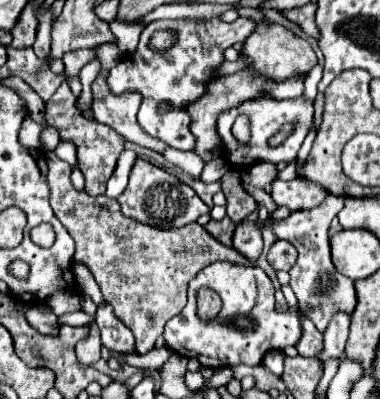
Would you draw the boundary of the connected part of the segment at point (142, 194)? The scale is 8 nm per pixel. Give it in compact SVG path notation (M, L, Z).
M143 159L135 161L131 177L129 177L129 185L117 201L125 217L135 219L137 223L145 223L145 225L161 227L161 229L179 229L197 221L197 217L211 213L211 209L199 199L199 195L189 185L185 185L175 175L169 175L167 171Z

